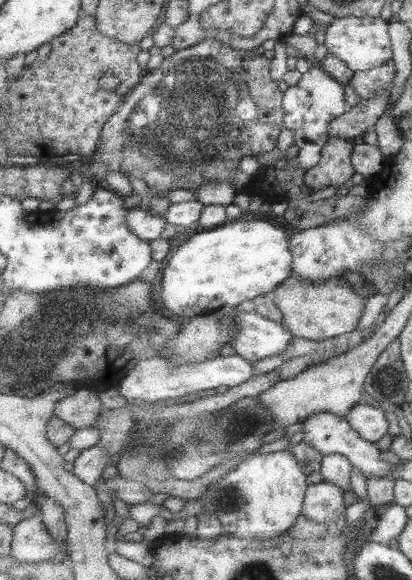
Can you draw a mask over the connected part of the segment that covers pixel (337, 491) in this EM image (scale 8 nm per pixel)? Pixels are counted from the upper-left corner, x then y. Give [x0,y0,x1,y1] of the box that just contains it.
[304,481,350,524]

